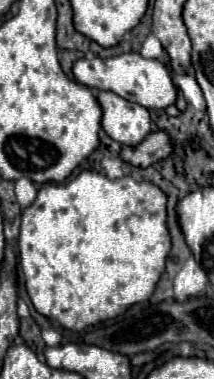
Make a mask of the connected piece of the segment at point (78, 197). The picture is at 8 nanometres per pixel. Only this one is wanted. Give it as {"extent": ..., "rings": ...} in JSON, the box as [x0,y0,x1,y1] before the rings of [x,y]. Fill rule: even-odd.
{"extent":[18,171,172,331],"rings":[[[82,171],[66,183],[44,183],[40,187],[34,203],[30,207],[26,207],[20,215],[18,251],[20,251],[20,267],[26,277],[26,291],[30,295],[30,301],[38,313],[46,315],[52,321],[58,321],[64,329],[72,329],[72,331],[82,331],[88,325],[96,325],[106,319],[114,319],[114,317],[122,315],[130,305],[146,301],[154,293],[154,287],[164,271],[164,263],[170,253],[170,247],[172,247],[172,243],[170,243],[168,225],[166,225],[166,195],[164,195],[164,191],[160,187],[156,187],[154,183],[136,181],[134,177],[108,179],[106,175],[100,175],[96,171]]]}

